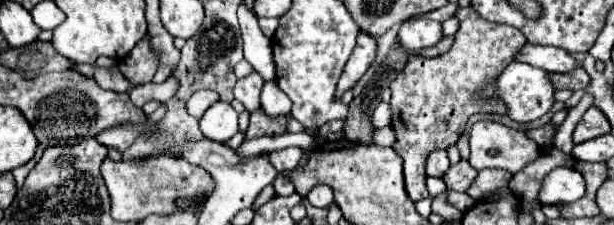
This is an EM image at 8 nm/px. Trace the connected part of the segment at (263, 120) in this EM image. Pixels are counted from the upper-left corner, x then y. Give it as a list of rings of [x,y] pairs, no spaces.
[[[256,109],[250,115],[250,127],[246,131],[244,139],[254,139],[254,137],[262,137],[262,135],[282,135],[286,131],[286,115],[272,119],[266,113],[262,113],[262,109]]]

